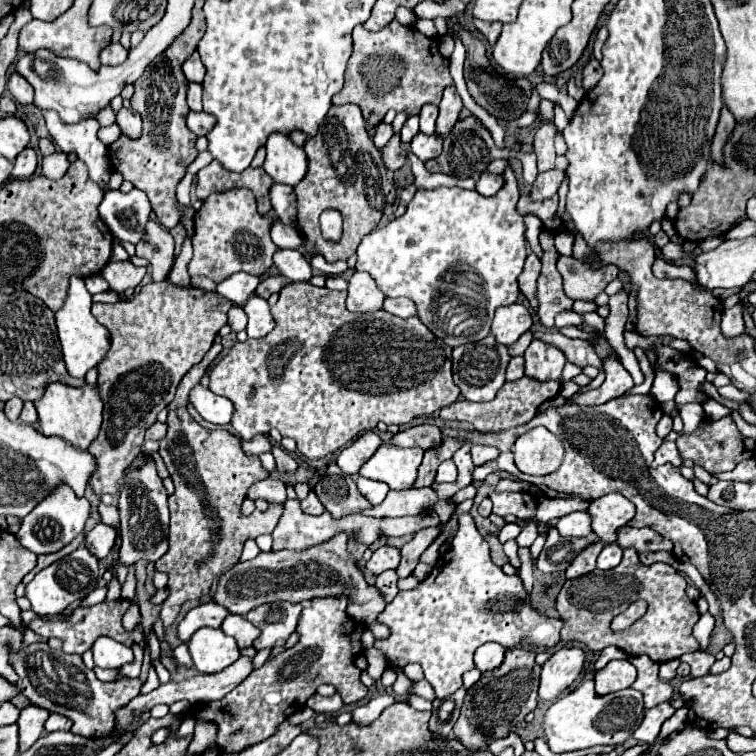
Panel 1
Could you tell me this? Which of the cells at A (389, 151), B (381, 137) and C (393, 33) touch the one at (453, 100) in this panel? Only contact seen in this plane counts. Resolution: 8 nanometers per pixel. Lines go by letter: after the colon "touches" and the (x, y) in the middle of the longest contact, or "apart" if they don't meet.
A: apart
B: apart
C: touches (442, 93)

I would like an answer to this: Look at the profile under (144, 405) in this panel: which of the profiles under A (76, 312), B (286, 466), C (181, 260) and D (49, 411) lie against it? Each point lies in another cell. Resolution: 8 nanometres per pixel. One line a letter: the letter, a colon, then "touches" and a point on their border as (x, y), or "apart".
A: touches (108, 333)
B: apart
C: touches (177, 285)
D: touches (102, 409)

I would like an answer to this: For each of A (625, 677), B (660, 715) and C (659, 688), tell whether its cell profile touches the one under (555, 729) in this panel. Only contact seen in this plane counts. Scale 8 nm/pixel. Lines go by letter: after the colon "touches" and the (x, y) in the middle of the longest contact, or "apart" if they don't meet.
A: touches (607, 693)
B: touches (640, 723)
C: touches (641, 693)

